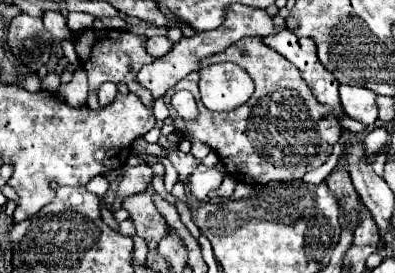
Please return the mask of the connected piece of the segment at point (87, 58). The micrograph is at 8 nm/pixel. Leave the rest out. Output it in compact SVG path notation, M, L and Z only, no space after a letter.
M85 29L81 31L73 45L75 45L75 51L77 51L77 57L81 61L81 67L87 71L87 77L89 77L89 91L91 93L97 93L99 87L105 83L105 81L113 81L113 83L125 83L129 87L131 93L135 93L145 107L151 107L153 103L153 95L145 89L141 89L135 81L139 69L145 65L145 63L151 63L155 61L147 51L145 51L145 43L147 43L147 37L145 35L135 35L135 33L129 33L129 31L117 31L117 29Z

